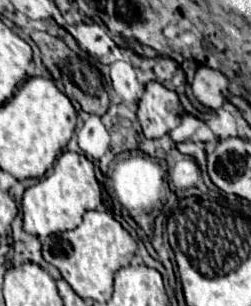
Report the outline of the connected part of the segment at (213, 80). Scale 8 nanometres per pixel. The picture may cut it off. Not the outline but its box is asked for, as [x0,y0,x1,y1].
[191,65,229,109]

